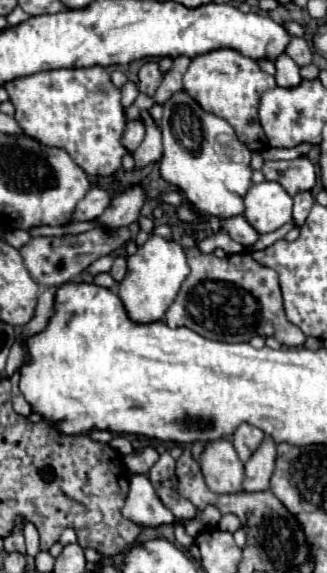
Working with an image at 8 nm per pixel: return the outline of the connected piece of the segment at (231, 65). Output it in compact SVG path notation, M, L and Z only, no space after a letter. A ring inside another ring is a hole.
M218 48L210 50L206 54L200 54L192 58L186 74L184 74L184 90L210 114L216 114L224 120L228 120L238 136L240 142L246 142L246 146L252 152L262 152L266 148L266 136L258 122L258 98L264 90L276 86L274 76L262 72L258 64L240 52L232 48ZM224 74L226 78L208 78Z

